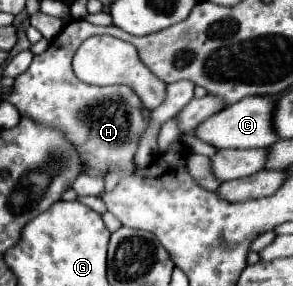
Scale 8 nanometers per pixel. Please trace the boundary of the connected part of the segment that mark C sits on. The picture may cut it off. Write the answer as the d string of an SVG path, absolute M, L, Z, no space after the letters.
M245 97L205 119L195 129L195 137L215 149L267 149L277 141L277 135L269 131L269 107L273 107L273 97Z

